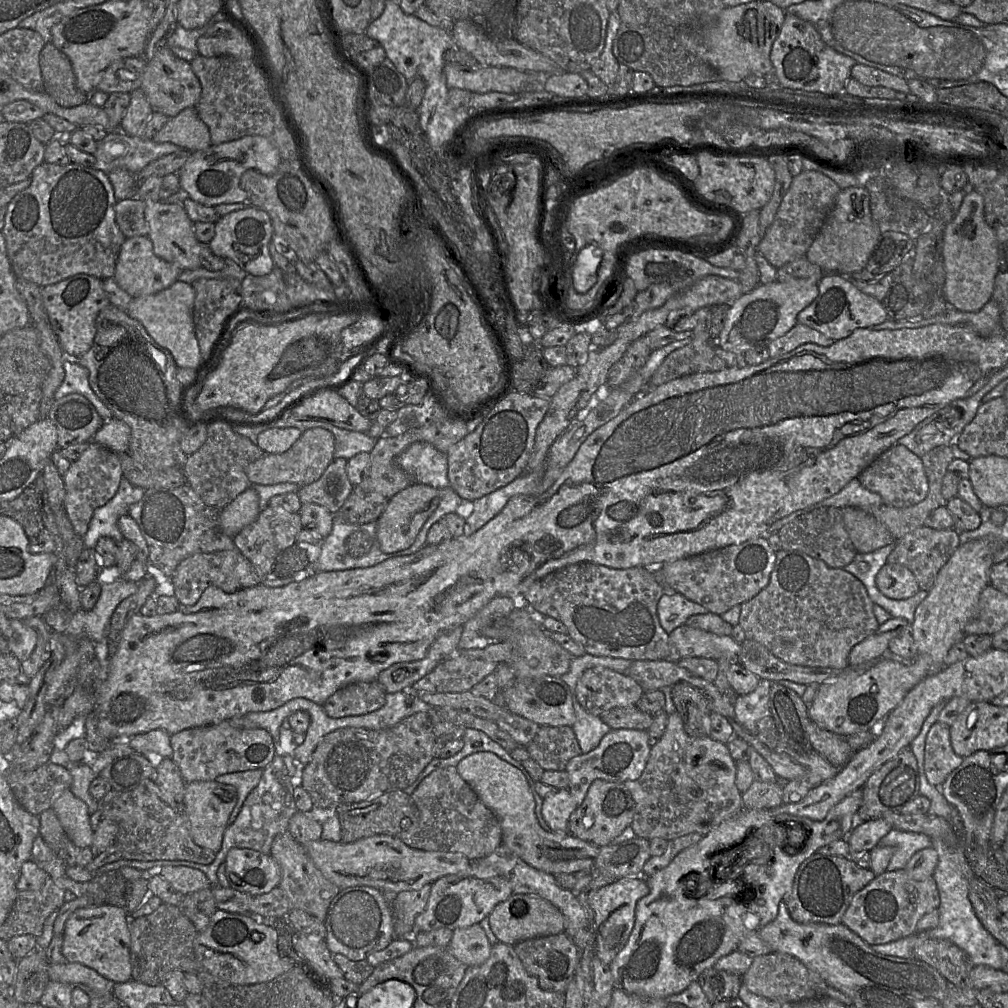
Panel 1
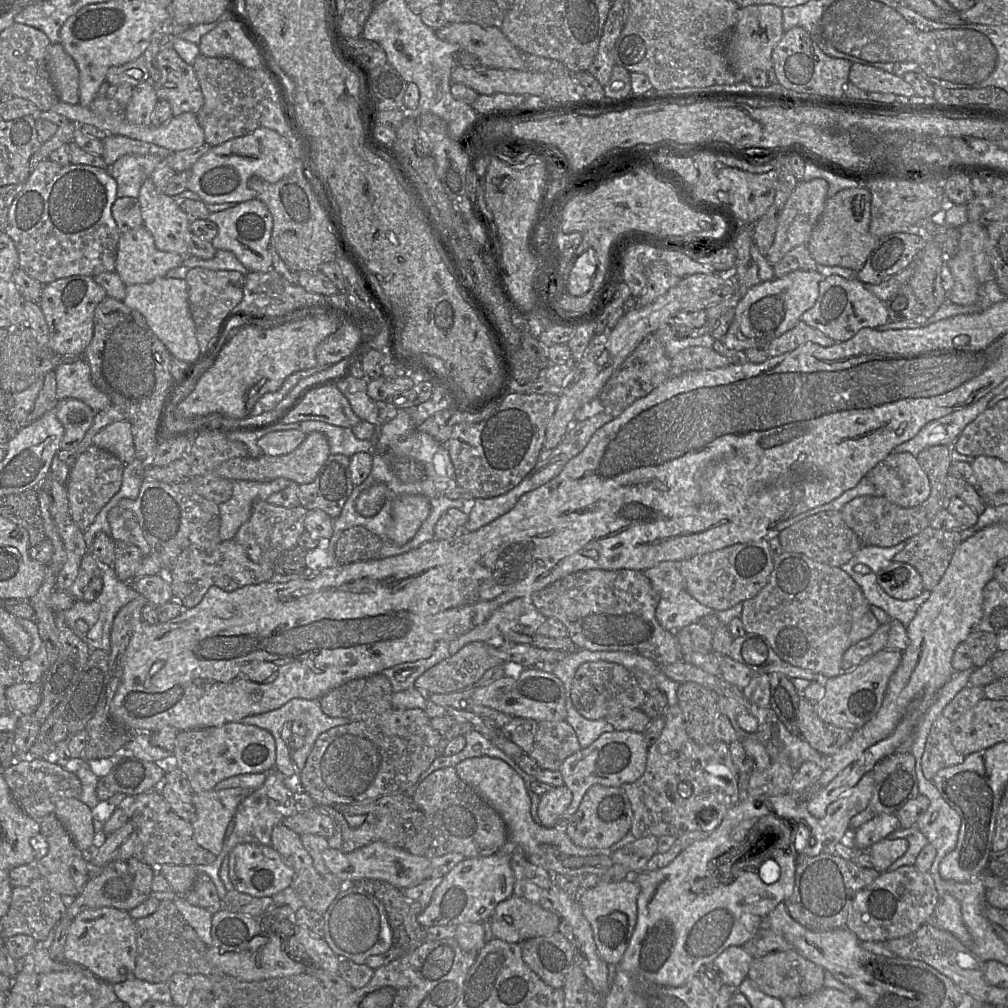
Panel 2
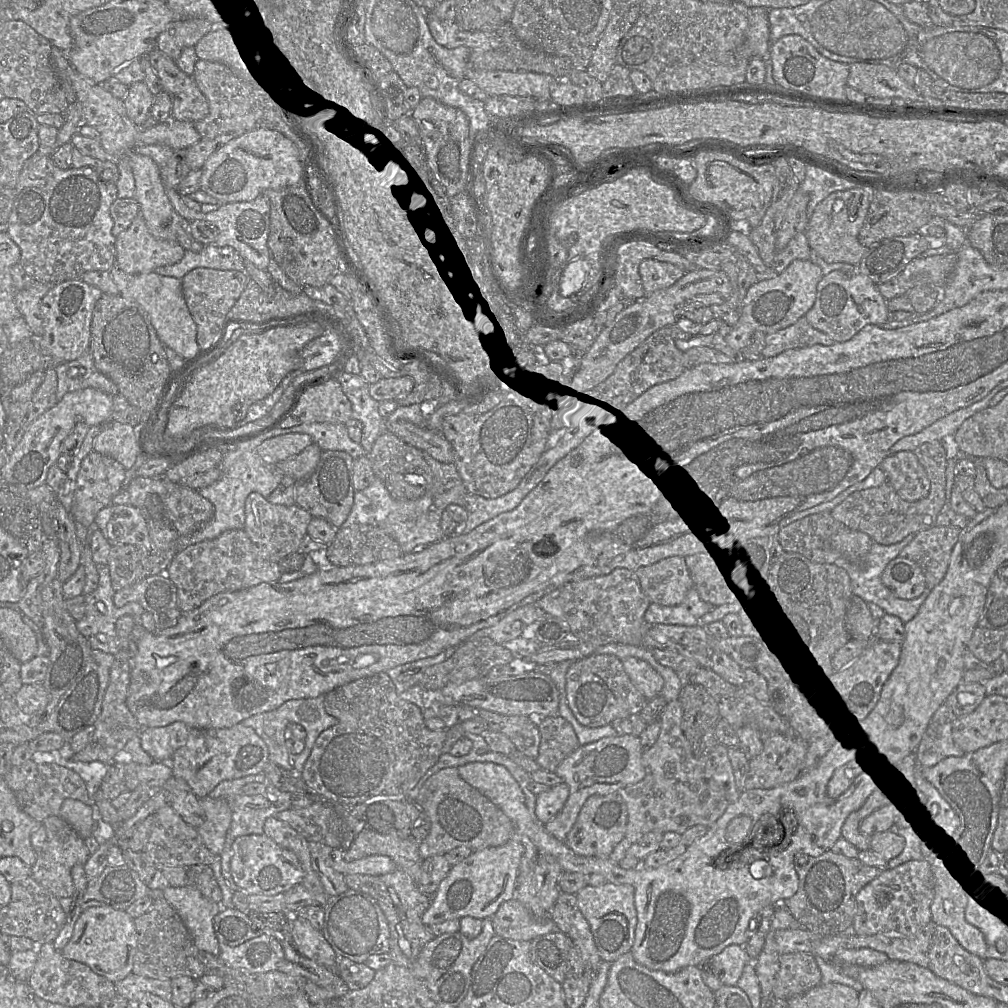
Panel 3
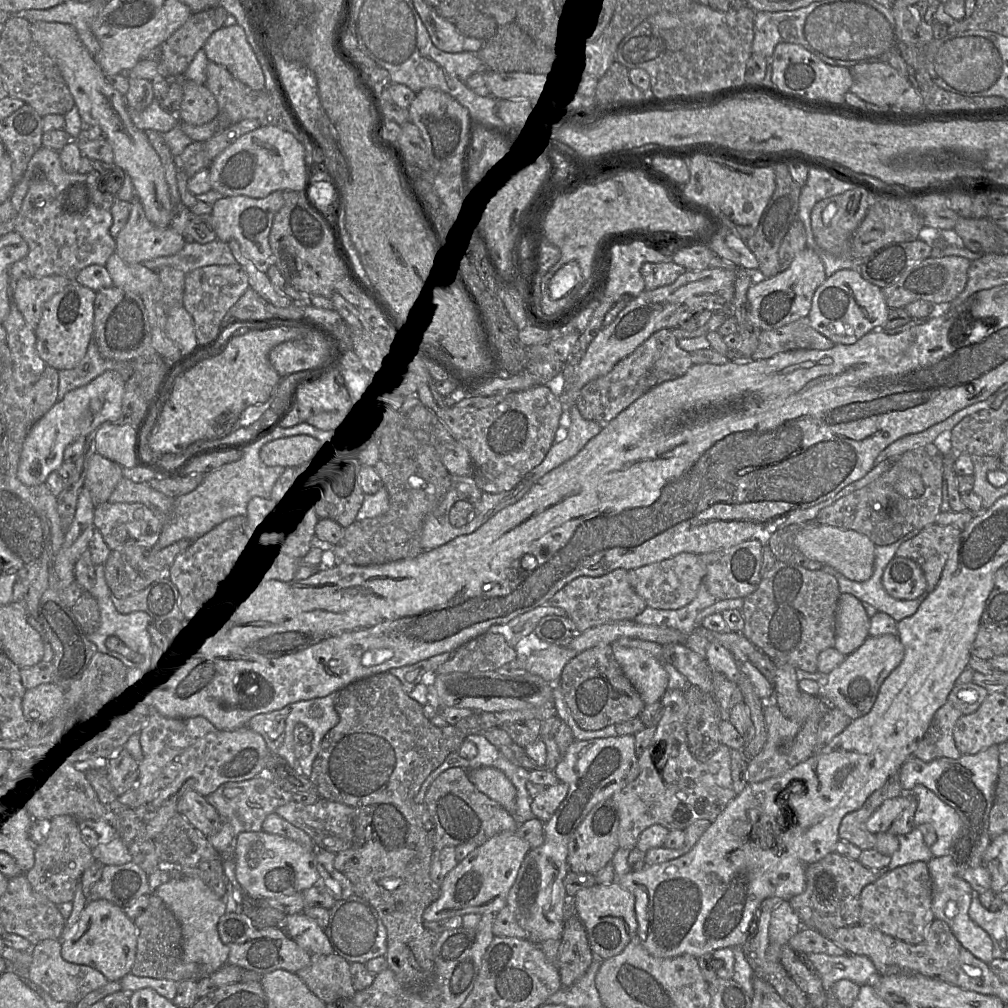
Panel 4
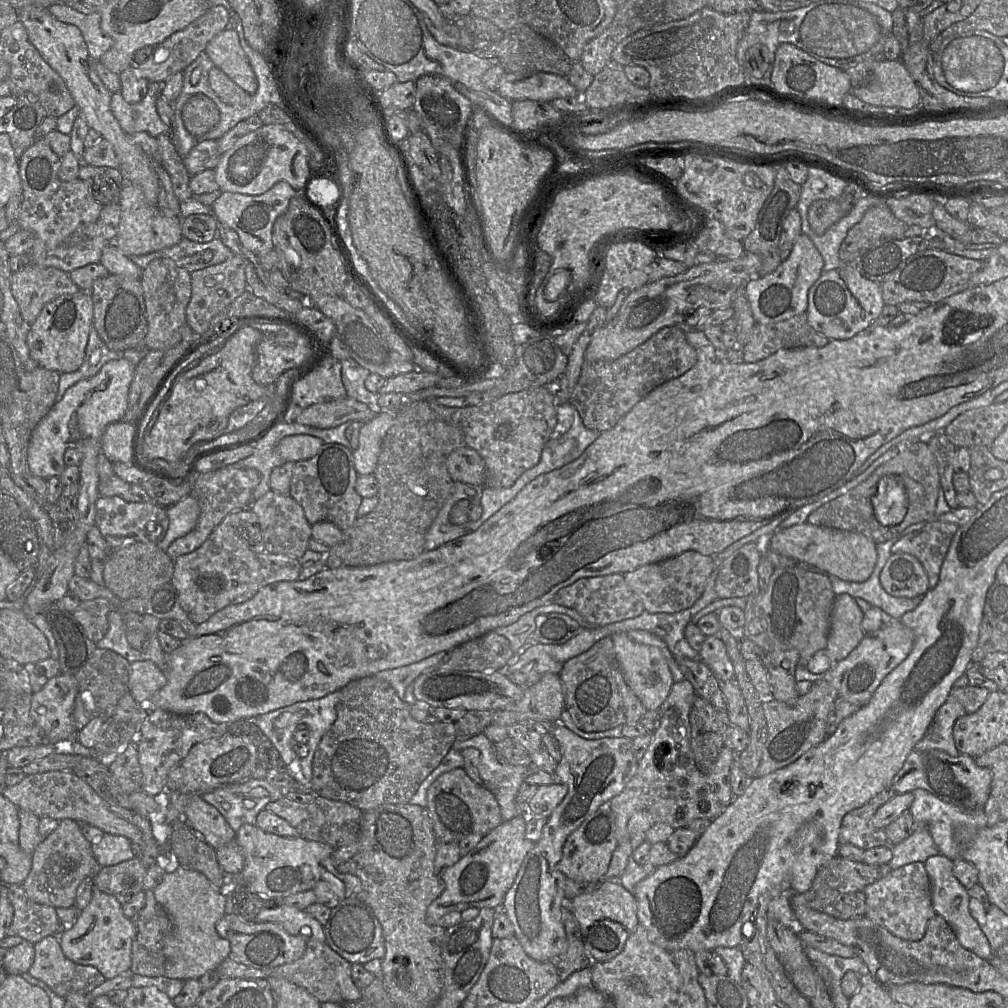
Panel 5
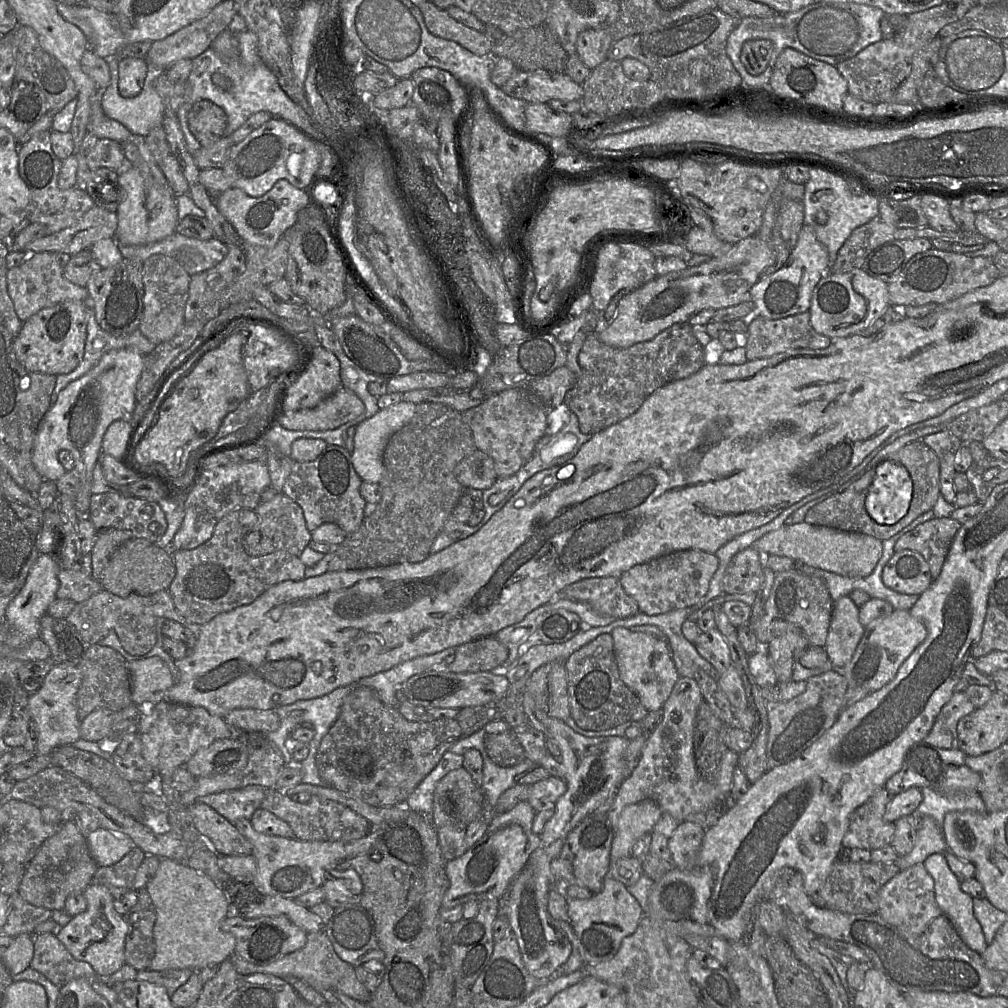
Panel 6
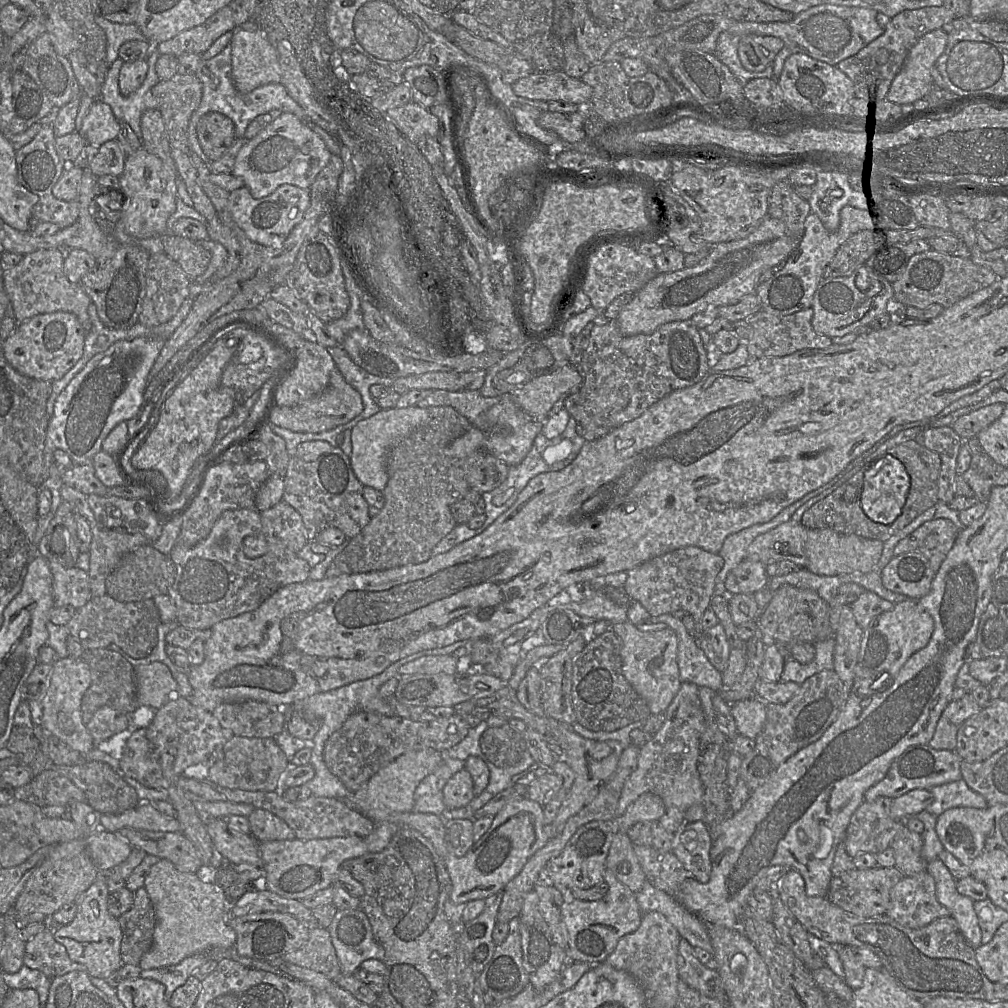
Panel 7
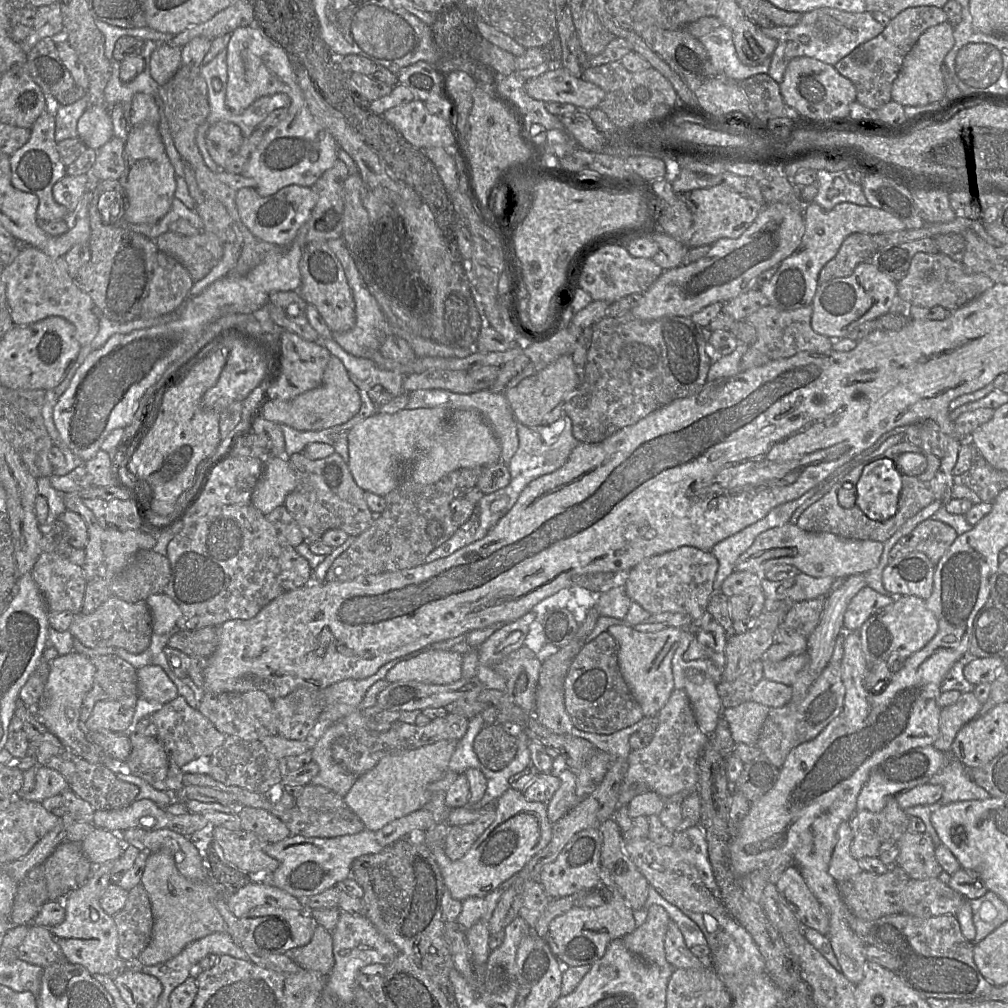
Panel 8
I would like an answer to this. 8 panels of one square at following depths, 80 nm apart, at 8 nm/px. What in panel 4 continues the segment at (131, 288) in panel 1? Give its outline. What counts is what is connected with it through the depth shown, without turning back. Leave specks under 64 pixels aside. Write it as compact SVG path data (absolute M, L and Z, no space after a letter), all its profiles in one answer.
M137 198L132 200L129 219L115 239L115 252L130 264L172 256L186 243L186 238L172 227L159 228L153 225Z

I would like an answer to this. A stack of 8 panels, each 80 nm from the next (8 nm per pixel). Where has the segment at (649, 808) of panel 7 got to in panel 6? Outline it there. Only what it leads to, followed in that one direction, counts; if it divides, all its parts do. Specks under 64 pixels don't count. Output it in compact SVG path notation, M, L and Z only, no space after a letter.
M650 799L626 806L620 814L614 833L610 851L611 861L615 862L631 855L636 841L653 831L663 813L660 806Z

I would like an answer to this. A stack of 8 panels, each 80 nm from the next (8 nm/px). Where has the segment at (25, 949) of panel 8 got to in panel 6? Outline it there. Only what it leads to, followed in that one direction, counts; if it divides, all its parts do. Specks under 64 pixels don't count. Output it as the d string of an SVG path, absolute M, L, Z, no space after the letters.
M49 932L34 936L33 943L30 967L57 987L61 988L73 979L84 978L92 982L98 978L94 968L89 963L76 960L55 934Z

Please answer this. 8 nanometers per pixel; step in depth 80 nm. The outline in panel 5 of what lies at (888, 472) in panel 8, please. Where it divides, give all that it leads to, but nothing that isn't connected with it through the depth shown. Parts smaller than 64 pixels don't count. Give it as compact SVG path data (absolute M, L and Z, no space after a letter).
M886 475L877 484L877 491L872 497L874 514L883 526L899 524L908 508L906 490L896 476Z

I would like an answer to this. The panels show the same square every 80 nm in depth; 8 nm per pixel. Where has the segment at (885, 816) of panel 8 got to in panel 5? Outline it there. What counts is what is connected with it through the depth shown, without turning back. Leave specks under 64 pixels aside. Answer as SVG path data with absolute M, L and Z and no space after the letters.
M889 785L862 807L847 813L842 819L839 843L852 844L864 850L887 845L885 829L874 828L871 818L882 805L896 794L893 787Z

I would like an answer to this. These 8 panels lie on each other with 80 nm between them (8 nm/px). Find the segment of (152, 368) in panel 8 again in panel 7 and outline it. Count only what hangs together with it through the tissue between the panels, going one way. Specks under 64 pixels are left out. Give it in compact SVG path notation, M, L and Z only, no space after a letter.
M135 338L120 340L112 344L106 351L93 356L86 366L78 373L60 393L54 404L53 414L49 418L44 459L49 467L49 475L62 476L53 453L56 449L64 450L74 465L91 464L93 457L102 450L102 442L120 422L128 421L139 411L144 399L144 393L150 379L150 371L159 356L166 340Z

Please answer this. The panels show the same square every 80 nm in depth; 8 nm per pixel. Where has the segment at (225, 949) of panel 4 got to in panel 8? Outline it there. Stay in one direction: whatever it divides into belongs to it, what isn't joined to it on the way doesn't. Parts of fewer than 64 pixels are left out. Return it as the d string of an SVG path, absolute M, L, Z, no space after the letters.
M149 853L141 884L151 902L152 937L139 955L144 966L164 963L178 955L189 943L214 932L226 932L227 925L215 906L216 890L207 881L192 881L183 876L169 853Z

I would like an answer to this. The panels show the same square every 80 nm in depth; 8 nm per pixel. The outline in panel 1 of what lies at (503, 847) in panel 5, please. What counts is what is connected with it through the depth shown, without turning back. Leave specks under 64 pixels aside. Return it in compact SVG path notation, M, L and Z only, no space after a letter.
M472 862L466 870L458 874L444 876L431 884L431 892L426 908L415 918L415 930L421 932L439 928L449 928L451 930L466 928L479 923L492 912L498 903L505 901L512 894L512 887L507 879L499 876L492 868L480 867L480 865Z

